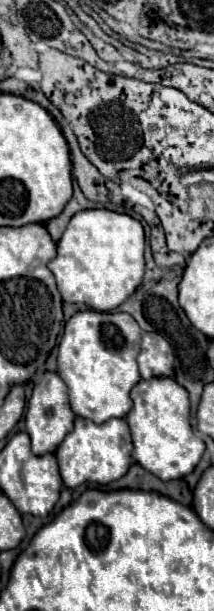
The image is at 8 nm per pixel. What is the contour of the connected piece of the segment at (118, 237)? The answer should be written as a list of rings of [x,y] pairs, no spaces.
[[[84,209],[70,219],[58,241],[58,255],[48,265],[64,301],[84,303],[94,311],[112,311],[140,285],[144,247],[144,229],[134,217],[108,209]]]

